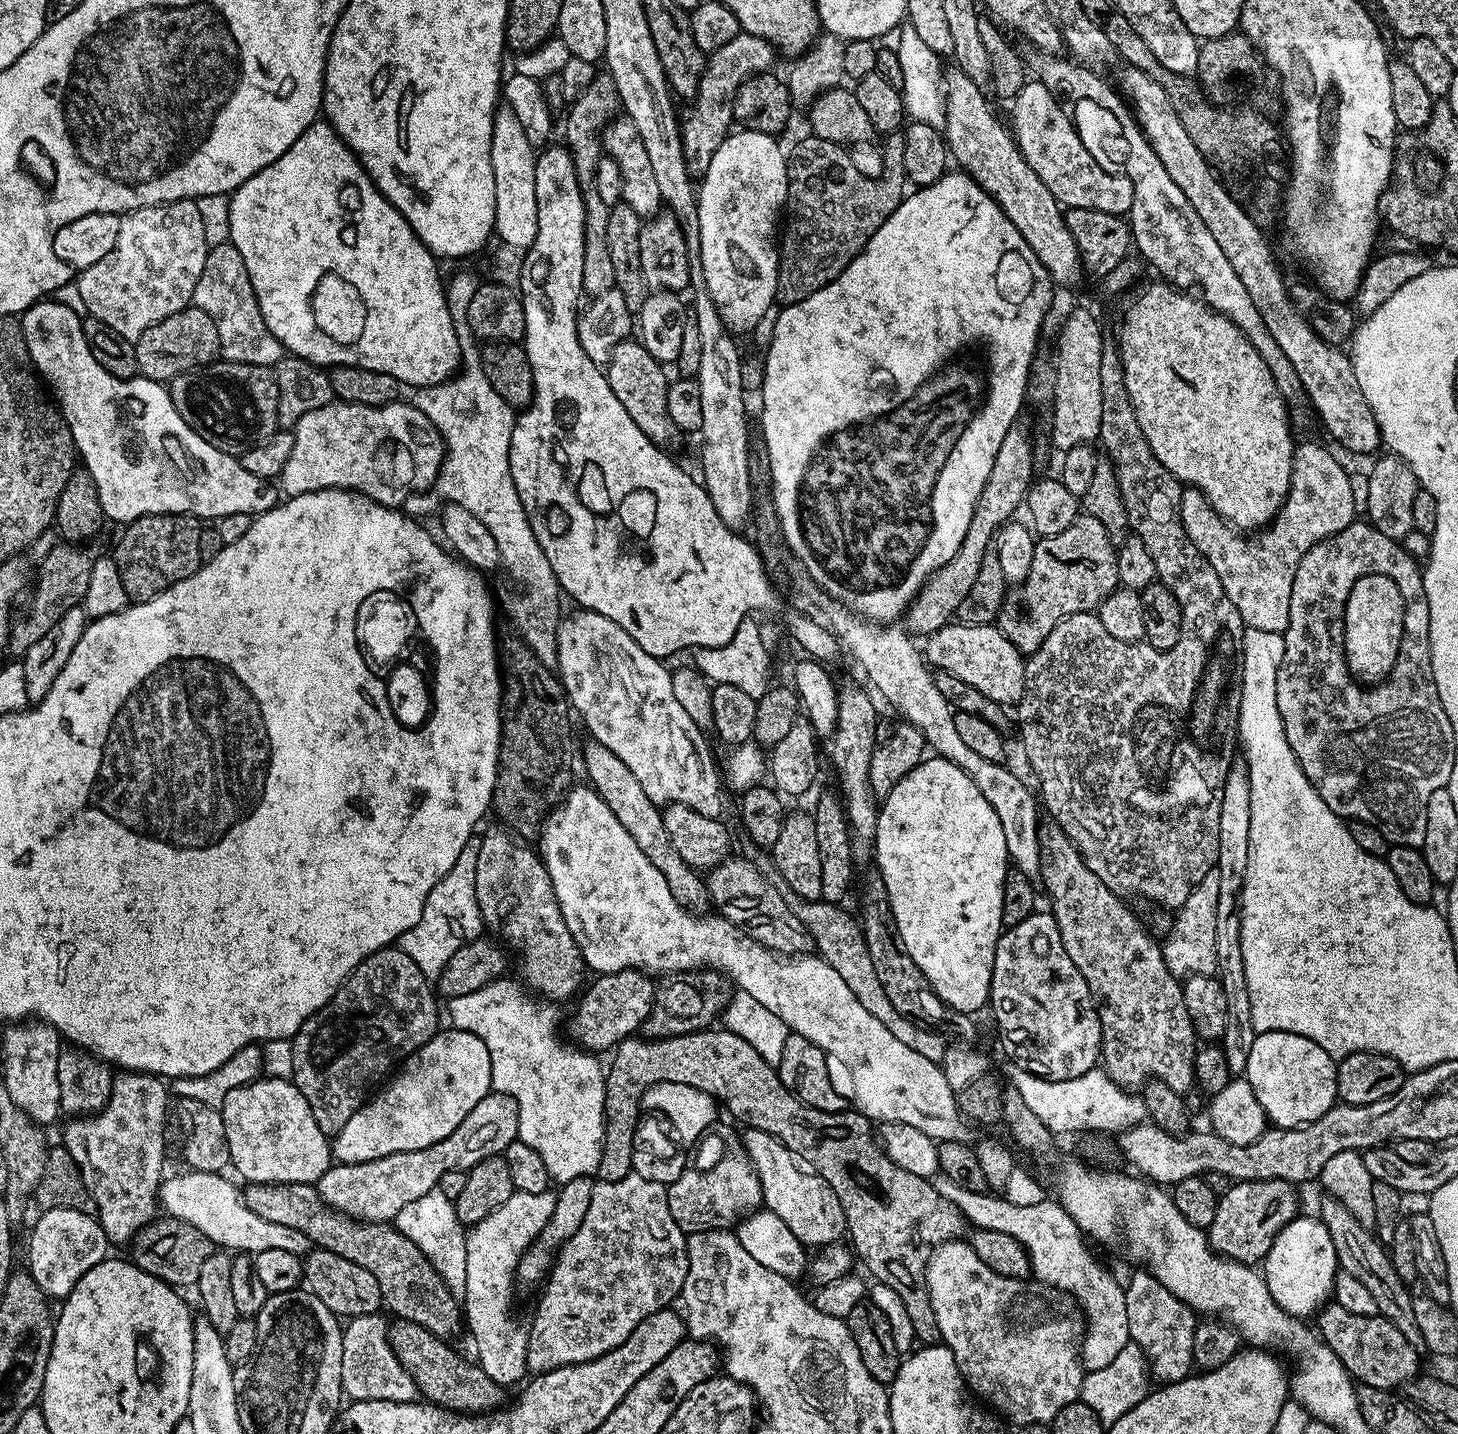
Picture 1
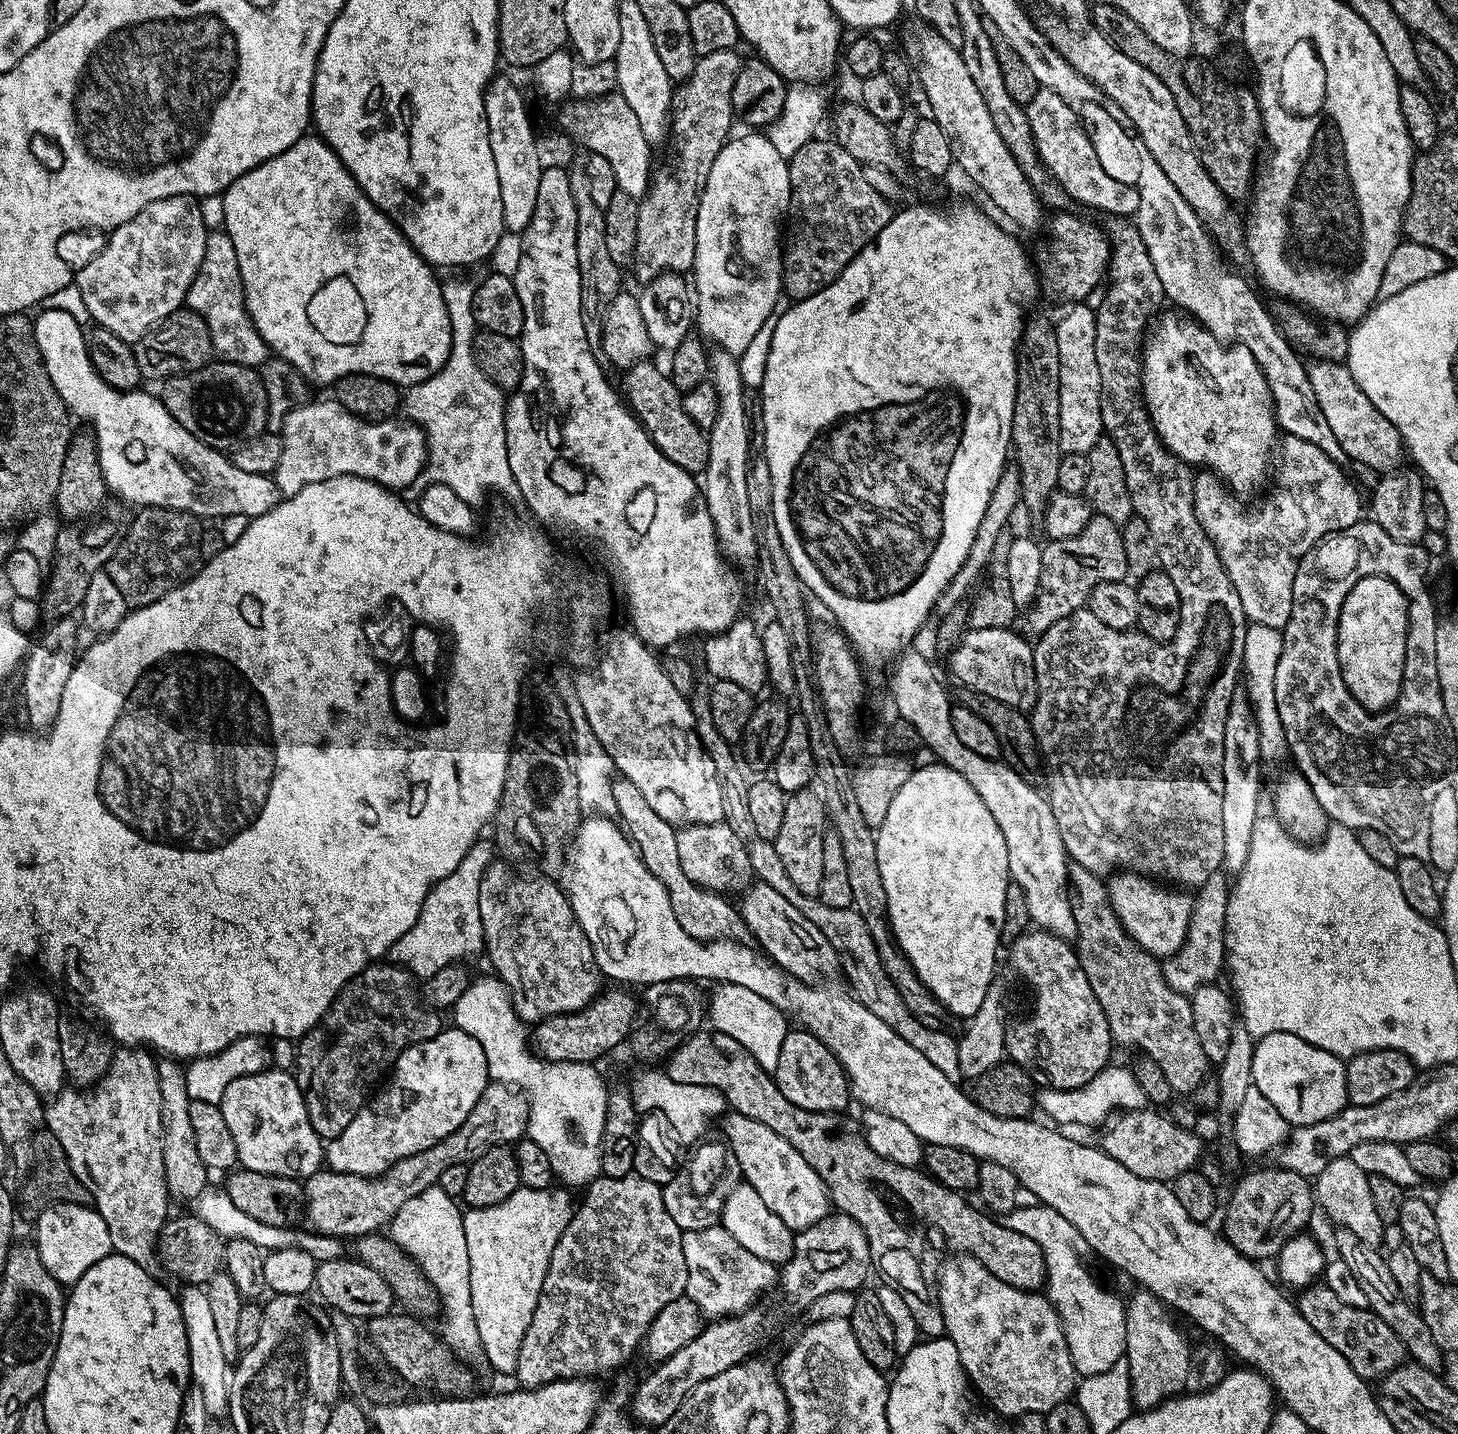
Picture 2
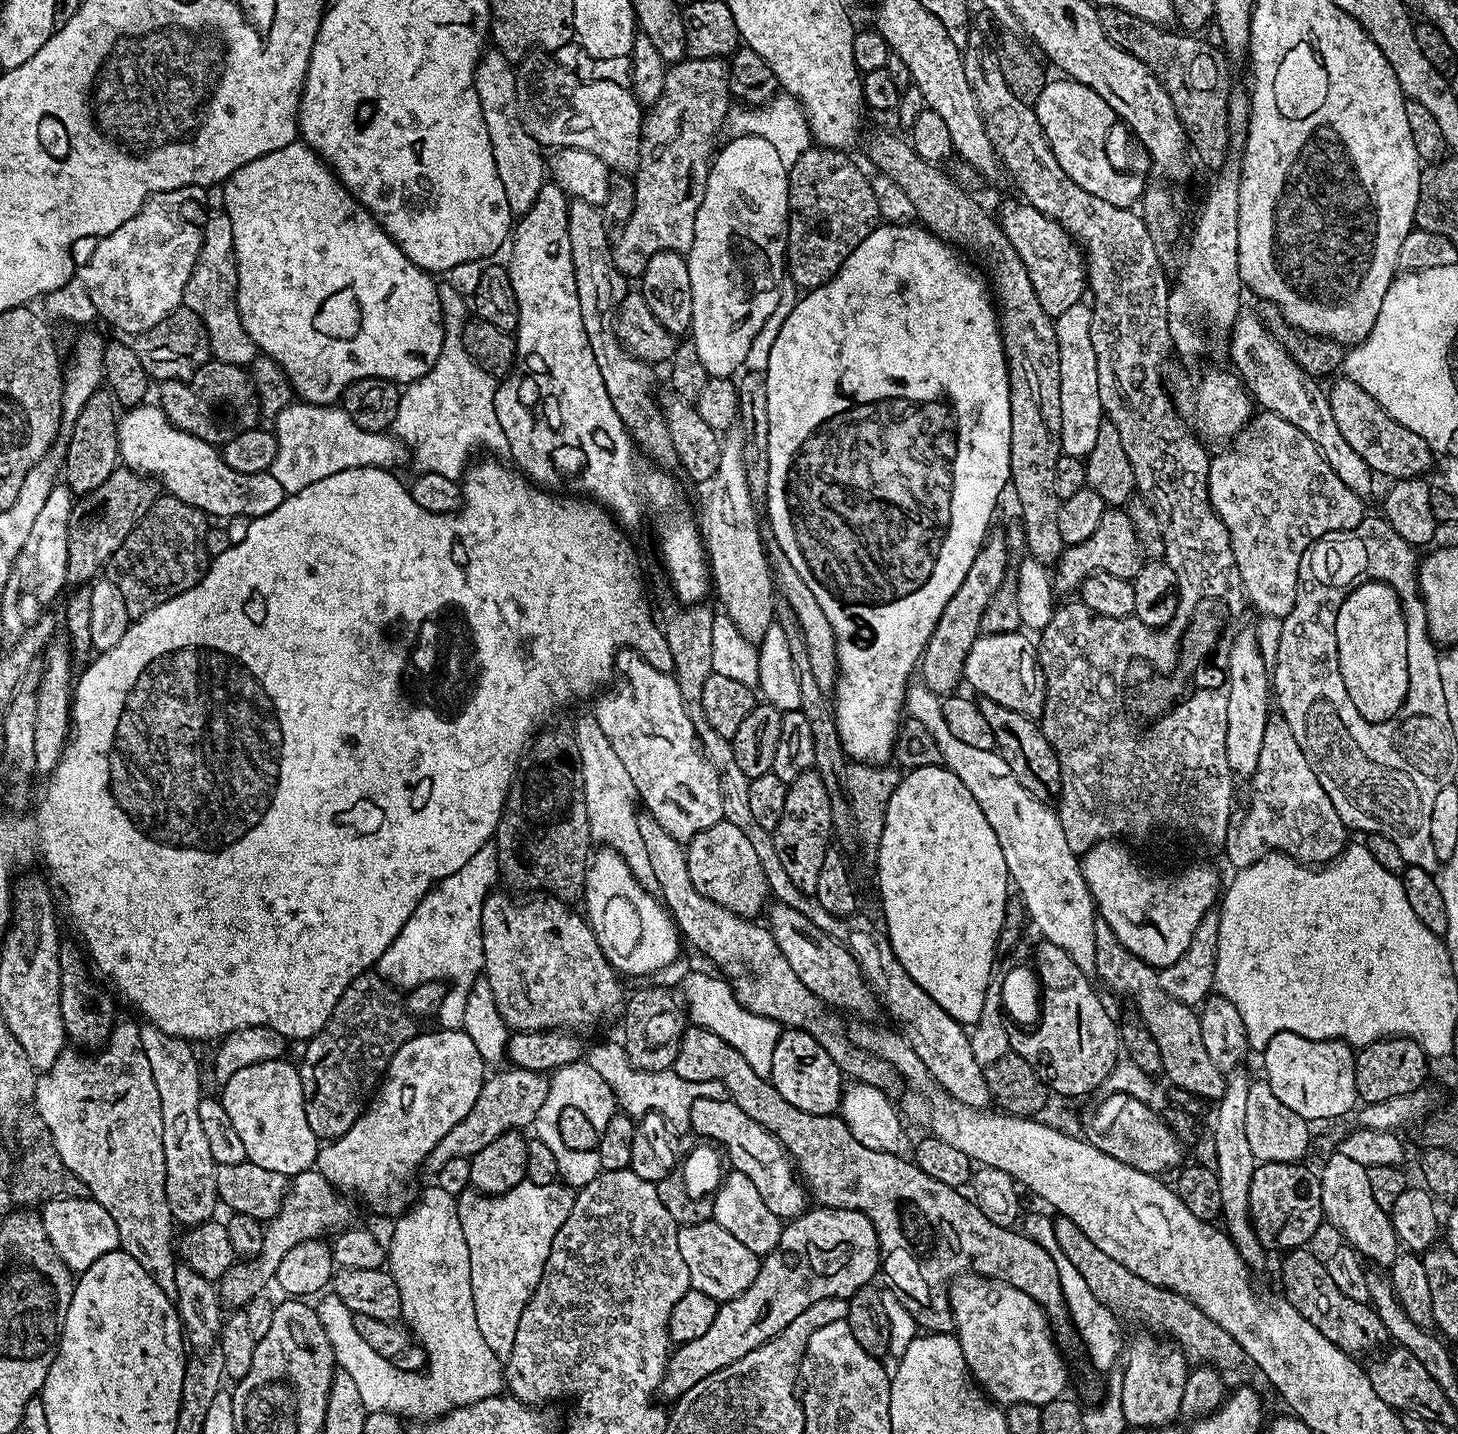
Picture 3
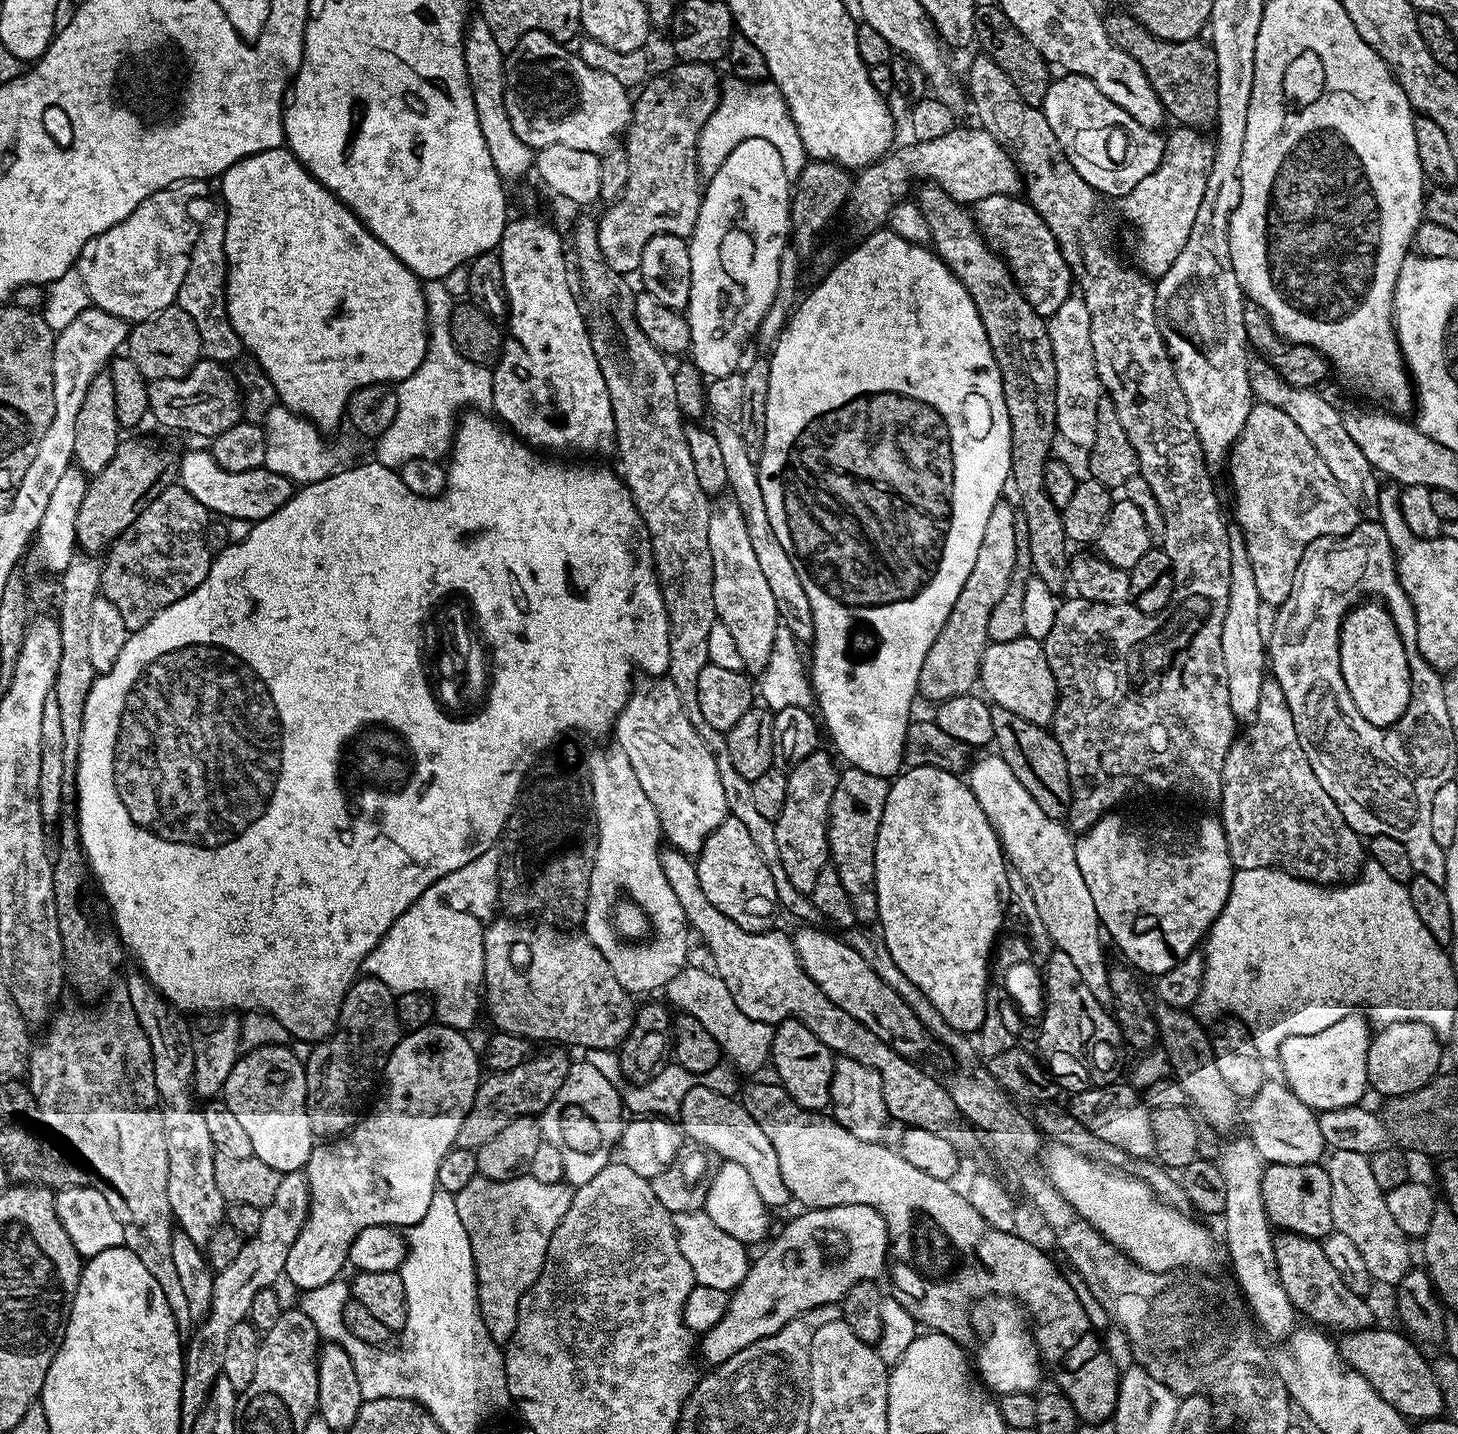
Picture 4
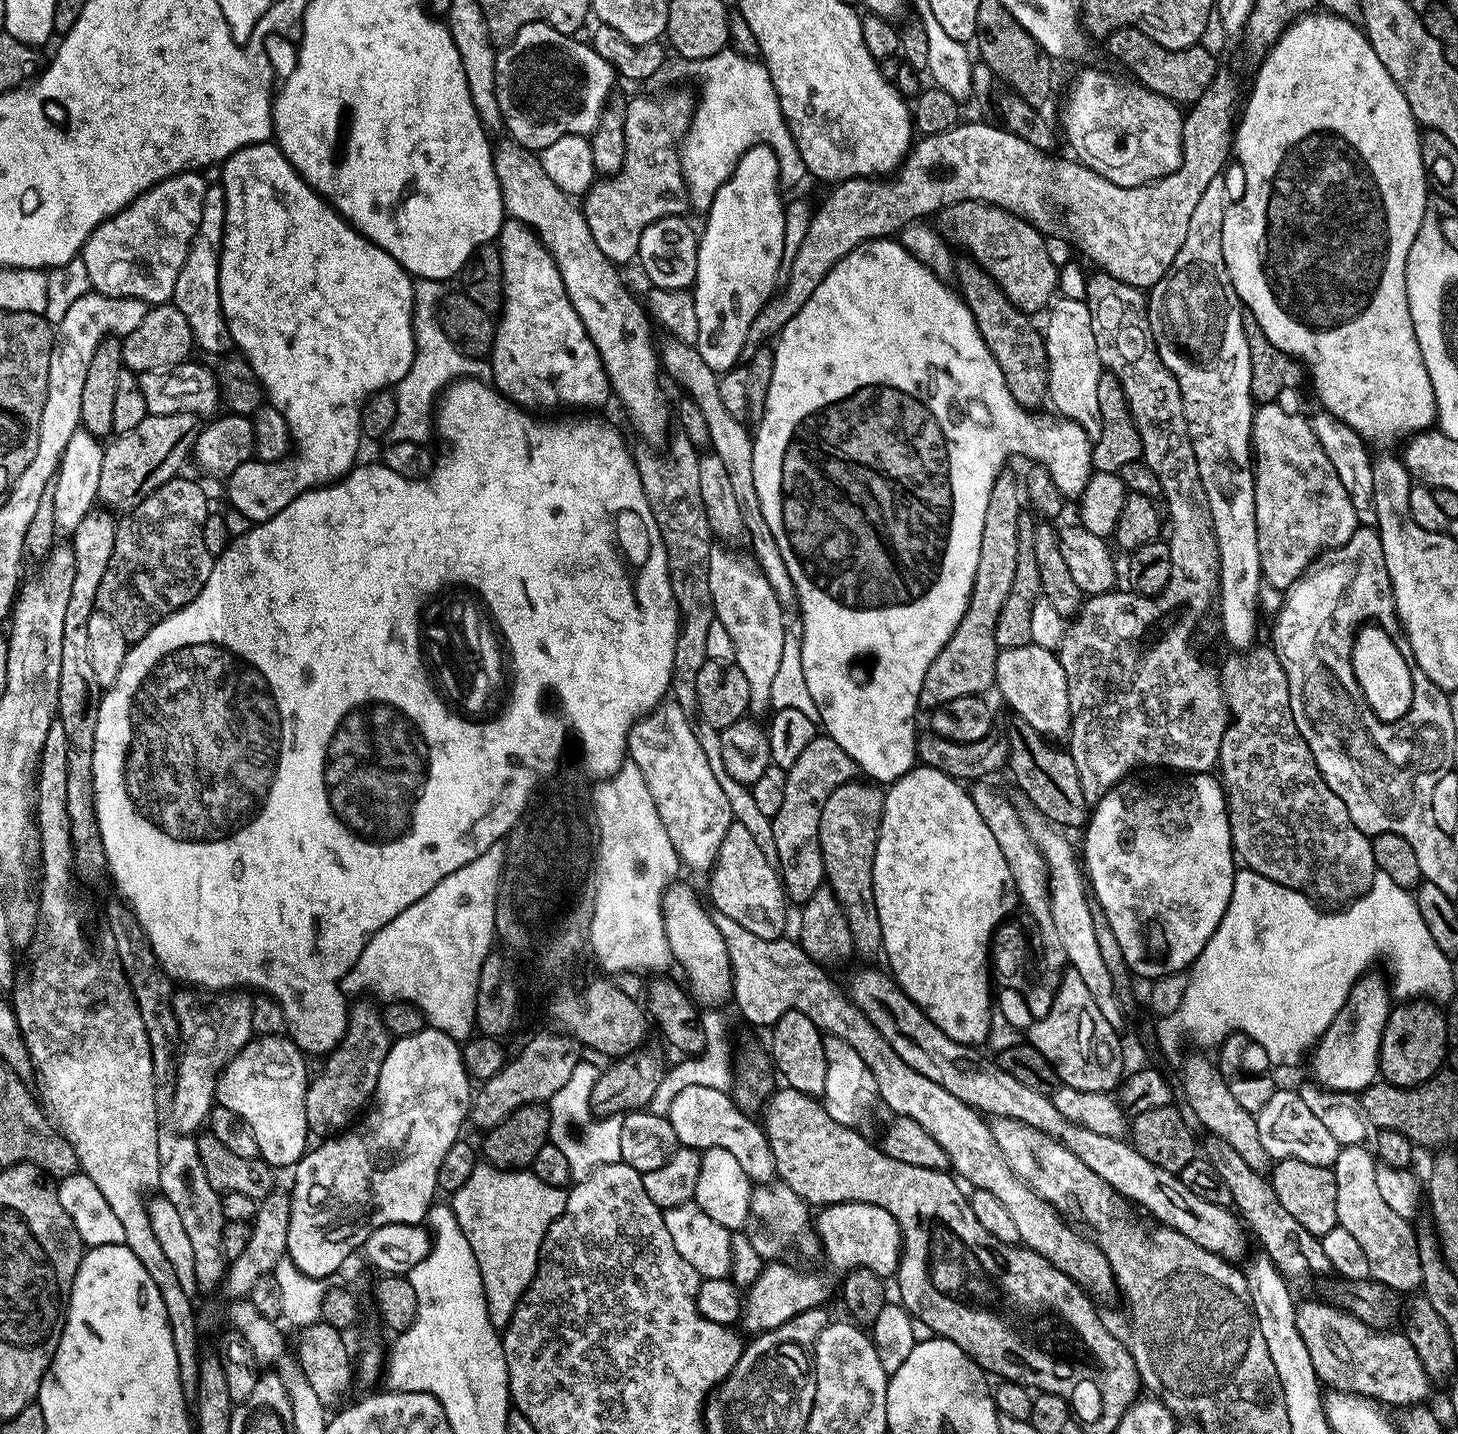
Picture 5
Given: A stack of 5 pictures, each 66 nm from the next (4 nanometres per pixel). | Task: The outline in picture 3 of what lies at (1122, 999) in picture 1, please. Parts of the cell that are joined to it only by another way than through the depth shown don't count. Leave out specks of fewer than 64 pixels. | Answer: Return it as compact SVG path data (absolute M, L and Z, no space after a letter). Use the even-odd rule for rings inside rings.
M1103 922L1096 925L1094 954L1098 980L1108 988L1117 988L1122 995L1132 999L1136 1007L1135 1015L1143 1020L1154 1042L1158 1042L1163 1075L1168 1076L1174 1087L1185 1088L1185 1093L1199 1096L1205 1102L1219 1102L1224 1093L1226 1076L1210 1062L1205 1043L1202 1042L1197 1009L1191 1004L1178 1002L1178 998L1170 998L1170 994L1162 990L1159 971L1131 953L1115 936L1114 930Z

